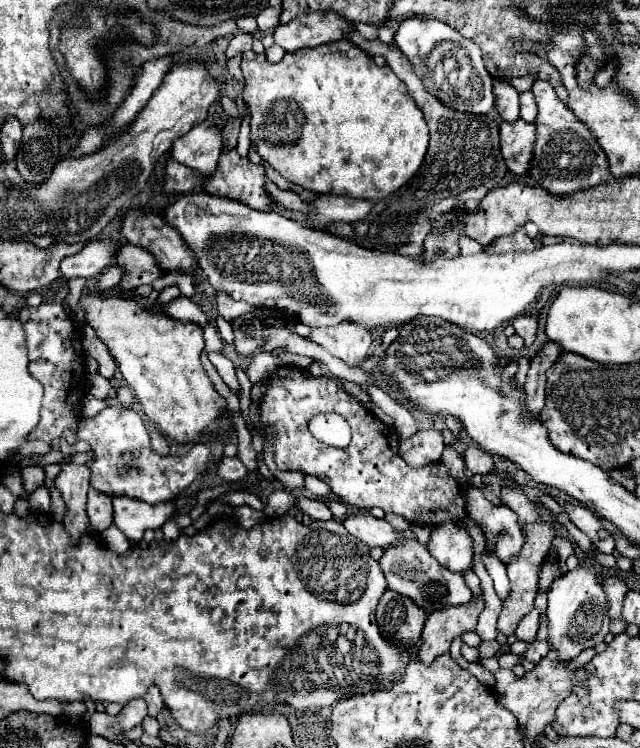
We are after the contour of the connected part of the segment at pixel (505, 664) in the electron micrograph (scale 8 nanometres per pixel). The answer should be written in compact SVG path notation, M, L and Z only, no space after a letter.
M504 653L498 656L499 666L504 669L512 669L515 665L521 664L527 672L535 668L535 664L531 663L524 656L515 655L512 653Z

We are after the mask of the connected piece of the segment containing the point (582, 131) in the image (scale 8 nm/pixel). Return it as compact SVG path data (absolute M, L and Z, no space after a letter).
M535 81L531 87L537 103L537 139L531 159L531 169L525 175L525 183L533 187L543 187L551 195L571 195L575 191L585 191L609 181L609 163L605 151L599 147L597 139L591 135L589 127L579 121L569 107L565 107L555 89L545 81Z

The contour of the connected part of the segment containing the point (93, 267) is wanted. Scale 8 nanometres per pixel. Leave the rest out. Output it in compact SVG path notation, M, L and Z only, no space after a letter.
M109 239L105 241L91 241L87 243L77 255L65 257L61 261L61 279L75 279L75 277L97 277L103 273L103 269L111 263L119 243L113 243Z

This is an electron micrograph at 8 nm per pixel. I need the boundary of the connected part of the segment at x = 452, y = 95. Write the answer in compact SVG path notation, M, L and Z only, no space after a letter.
M409 17L399 23L395 33L397 47L413 63L417 77L443 105L463 113L491 113L493 109L493 79L485 69L479 45L467 41L457 29L439 19Z

